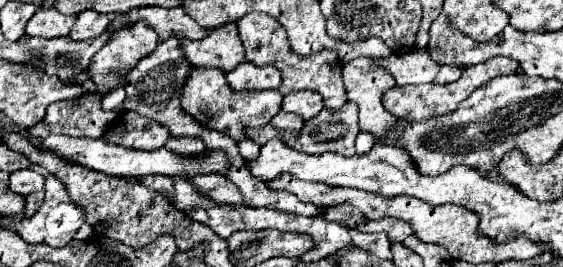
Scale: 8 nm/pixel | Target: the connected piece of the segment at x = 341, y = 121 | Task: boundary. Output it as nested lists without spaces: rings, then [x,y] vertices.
[[[347,102],[341,110],[335,110],[335,112],[329,112],[329,110],[323,110],[319,112],[315,118],[311,118],[303,130],[293,138],[290,132],[284,129],[273,128],[270,124],[261,128],[261,130],[251,130],[249,132],[249,138],[263,146],[267,140],[273,138],[279,138],[284,141],[285,144],[289,144],[291,148],[303,152],[303,154],[323,154],[323,152],[335,152],[335,154],[341,154],[341,156],[353,156],[355,154],[355,138],[359,134],[359,122],[357,122],[357,106]]]

